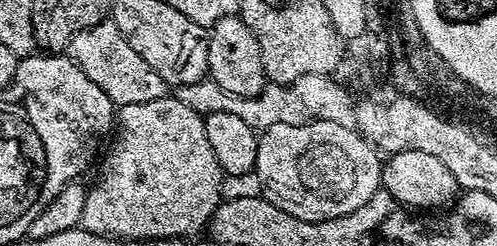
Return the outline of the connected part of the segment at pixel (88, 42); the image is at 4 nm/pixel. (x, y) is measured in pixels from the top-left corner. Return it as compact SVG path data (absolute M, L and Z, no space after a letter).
M102 21L75 33L69 42L67 55L75 65L79 65L79 69L83 69L83 73L87 73L90 81L95 81L95 85L107 93L117 107L143 105L147 101L166 98L167 85L163 77L159 77L159 73L155 73L155 69L151 69L151 65L147 65L147 61L143 61L135 49L131 49L131 45L127 45L127 37L123 37L123 33L119 33L111 21Z

